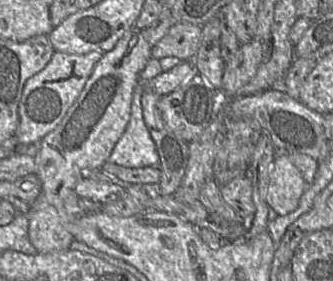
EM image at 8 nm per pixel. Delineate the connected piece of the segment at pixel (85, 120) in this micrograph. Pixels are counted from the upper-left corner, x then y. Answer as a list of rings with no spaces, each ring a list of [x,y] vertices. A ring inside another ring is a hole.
[[[133,29],[127,32],[112,50],[103,53],[77,100],[57,127],[39,142],[35,175],[41,183],[41,193],[26,215],[29,239],[37,253],[70,249],[70,245],[75,240],[70,233],[70,223],[86,214],[79,206],[80,197],[75,193],[75,186],[91,170],[101,168],[109,160],[115,144],[129,122],[133,91],[140,83],[140,72],[151,58],[151,48],[152,46],[143,38],[139,30]]]

